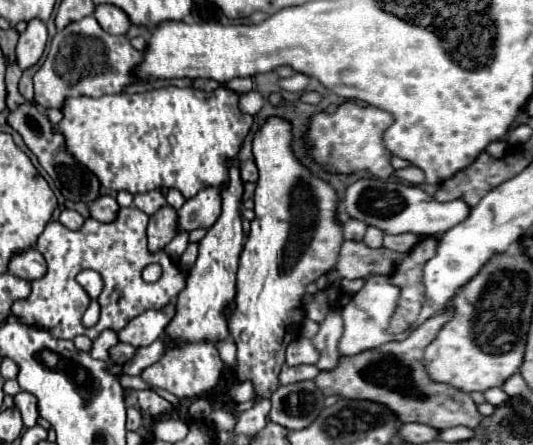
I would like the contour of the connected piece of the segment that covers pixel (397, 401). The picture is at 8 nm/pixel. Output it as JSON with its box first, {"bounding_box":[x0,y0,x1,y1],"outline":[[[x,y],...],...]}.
{"bounding_box":[313,310,483,428],"outline":[[[443,310],[437,316],[429,318],[425,324],[417,326],[405,340],[387,342],[385,346],[377,346],[373,350],[363,350],[353,358],[339,358],[337,366],[329,372],[319,372],[313,380],[315,386],[325,396],[339,396],[349,400],[371,400],[381,406],[389,406],[393,414],[397,414],[399,424],[417,422],[433,428],[451,428],[451,426],[467,426],[477,428],[483,420],[475,402],[467,392],[461,392],[449,384],[439,384],[425,374],[423,366],[423,350],[437,336],[439,328],[453,316],[451,310]]]}

